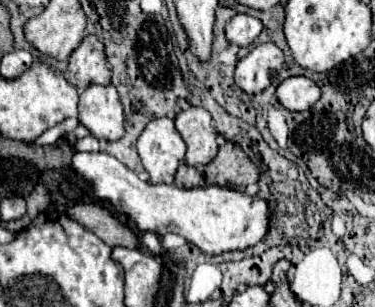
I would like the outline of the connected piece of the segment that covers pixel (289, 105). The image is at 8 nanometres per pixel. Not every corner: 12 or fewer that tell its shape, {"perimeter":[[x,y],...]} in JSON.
{"perimeter":[[305,75],[287,77],[277,87],[289,111],[307,111],[321,97]]}

